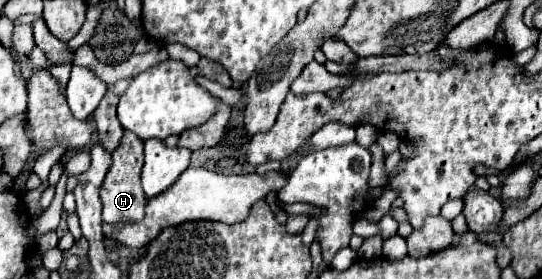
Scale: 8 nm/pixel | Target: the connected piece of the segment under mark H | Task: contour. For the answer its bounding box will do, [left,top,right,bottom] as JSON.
[100,133,148,225]

